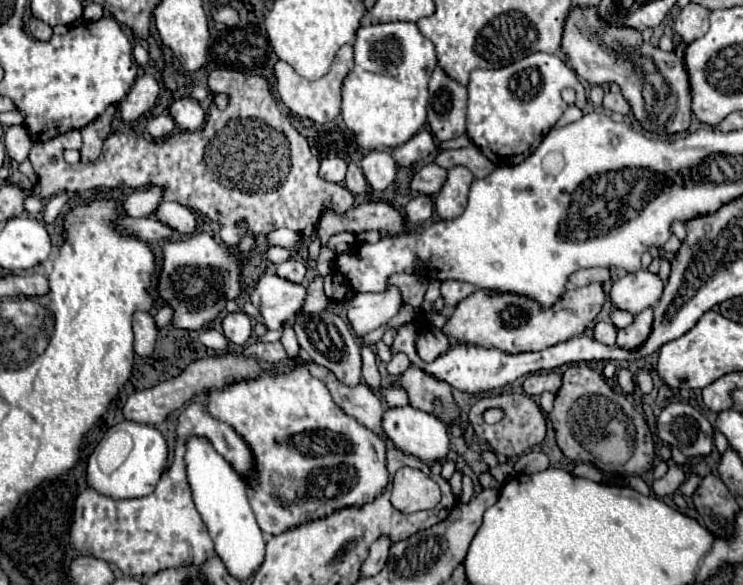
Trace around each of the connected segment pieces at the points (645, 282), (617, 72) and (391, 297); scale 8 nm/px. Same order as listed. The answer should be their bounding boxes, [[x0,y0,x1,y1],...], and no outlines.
[[610,269,662,315],[562,7,690,135],[348,285,404,335]]

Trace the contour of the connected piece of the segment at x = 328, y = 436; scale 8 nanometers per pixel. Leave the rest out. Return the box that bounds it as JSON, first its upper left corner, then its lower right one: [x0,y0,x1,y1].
[206,367,388,535]

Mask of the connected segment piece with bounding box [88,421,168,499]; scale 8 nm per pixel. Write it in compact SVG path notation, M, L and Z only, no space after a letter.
M122 421L112 429L130 431L134 437L134 449L116 471L102 473L98 467L98 461L96 461L96 457L98 457L98 447L96 447L96 451L88 459L88 483L90 483L90 487L102 495L108 495L114 499L132 499L132 497L150 495L154 491L154 485L158 483L158 477L162 475L162 471L166 467L166 461L168 461L168 445L166 445L164 435L152 425L142 425L142 423L134 423L134 421Z

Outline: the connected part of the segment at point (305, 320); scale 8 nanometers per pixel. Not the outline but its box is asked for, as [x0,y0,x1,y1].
[292,311,362,385]

